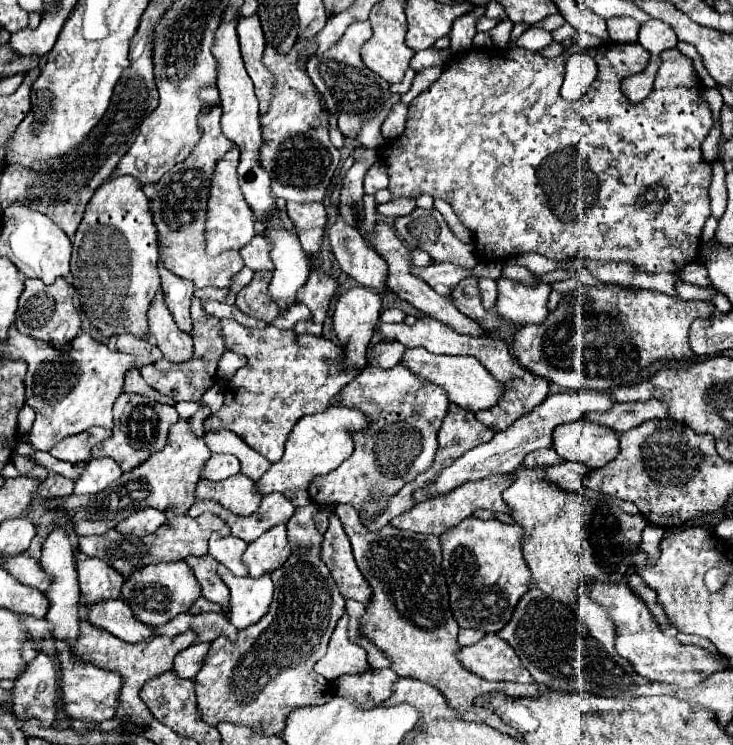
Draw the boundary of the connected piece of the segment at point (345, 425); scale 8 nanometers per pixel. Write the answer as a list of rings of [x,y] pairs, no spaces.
[[[329,407],[327,411],[321,411],[317,415],[305,415],[303,419],[299,419],[299,423],[289,433],[281,461],[273,463],[267,469],[267,473],[255,483],[257,493],[261,497],[269,493],[281,493],[295,507],[303,507],[305,503],[311,503],[309,483],[313,481],[313,477],[325,475],[337,469],[339,463],[345,461],[353,453],[351,429],[361,431],[367,423],[369,423],[367,415],[363,415],[357,409],[347,409],[347,407]]]

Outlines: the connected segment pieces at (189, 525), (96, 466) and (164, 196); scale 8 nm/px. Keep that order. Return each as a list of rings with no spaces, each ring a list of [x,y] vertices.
[[[173,509],[165,511],[169,525],[159,527],[155,533],[147,535],[147,537],[135,537],[135,535],[121,535],[119,531],[111,529],[103,535],[95,535],[95,537],[79,537],[79,551],[87,557],[97,557],[103,559],[105,563],[109,563],[115,571],[119,571],[123,577],[133,575],[133,571],[153,565],[153,563],[173,563],[173,561],[181,561],[189,555],[205,555],[207,553],[207,541],[209,535],[213,531],[217,531],[219,535],[229,535],[229,527],[213,513],[203,513],[197,519],[191,519],[187,515],[179,517],[175,515]]]
[[[89,457],[87,467],[75,483],[77,495],[93,495],[103,491],[111,481],[121,477],[119,465],[109,457]]]
[[[209,105],[209,111],[203,111],[199,119],[201,139],[197,147],[189,153],[189,157],[183,163],[173,167],[169,173],[163,175],[161,181],[157,181],[155,195],[151,199],[153,223],[157,227],[159,249],[165,269],[173,271],[173,275],[177,277],[193,281],[197,289],[229,287],[231,275],[239,273],[243,267],[239,251],[225,251],[217,257],[205,253],[203,227],[205,227],[205,209],[207,209],[211,175],[215,163],[233,147],[233,143],[221,133],[219,121],[221,121],[221,105]]]

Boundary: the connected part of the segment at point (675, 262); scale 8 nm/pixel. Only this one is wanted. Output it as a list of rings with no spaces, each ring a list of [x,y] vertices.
[[[603,43],[601,47],[589,51],[599,67],[597,79],[589,85],[585,95],[579,101],[565,101],[559,95],[563,75],[565,75],[565,63],[575,53],[575,47],[565,49],[555,59],[545,59],[539,53],[531,53],[519,47],[513,49],[469,49],[461,51],[461,55],[453,55],[453,59],[443,69],[443,75],[413,103],[409,103],[407,111],[407,123],[405,131],[391,141],[391,145],[381,147],[381,159],[387,165],[389,171],[389,191],[393,199],[399,197],[421,197],[431,195],[435,199],[447,201],[459,221],[473,233],[475,249],[479,259],[483,261],[503,261],[505,257],[519,255],[519,253],[539,253],[547,259],[563,261],[573,257],[587,257],[587,259],[599,259],[599,261],[631,261],[641,271],[647,273],[679,273],[687,263],[693,263],[699,259],[701,251],[701,231],[705,221],[709,219],[709,183],[711,183],[711,167],[703,161],[701,155],[701,143],[709,135],[713,127],[709,105],[703,99],[703,89],[699,85],[697,73],[693,71],[693,63],[689,57],[679,53],[679,49],[665,49],[659,53],[661,65],[655,75],[655,83],[651,93],[639,101],[633,103],[627,99],[627,95],[621,93],[621,81],[629,75],[643,73],[649,65],[651,53],[645,51],[639,43]]]

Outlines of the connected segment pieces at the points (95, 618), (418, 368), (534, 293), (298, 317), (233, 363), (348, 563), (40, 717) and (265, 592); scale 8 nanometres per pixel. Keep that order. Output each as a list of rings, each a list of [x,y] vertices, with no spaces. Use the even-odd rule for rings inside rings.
[[[121,599],[91,605],[87,619],[91,625],[107,629],[115,637],[129,641],[129,643],[133,643],[133,641],[137,643],[137,641],[155,637],[153,631],[149,631],[149,625],[137,621],[137,617],[133,615],[133,609]]]
[[[423,347],[417,349],[407,349],[401,357],[401,363],[409,367],[413,373],[421,375],[421,379],[429,379],[429,383],[437,383],[447,395],[449,401],[457,403],[459,407],[467,411],[481,411],[481,409],[491,409],[499,403],[503,395],[503,385],[491,377],[491,373],[475,359],[475,357],[461,357],[461,355],[435,355],[429,353]]]
[[[501,277],[497,279],[497,311],[505,319],[511,319],[515,323],[527,325],[527,323],[543,323],[547,317],[547,297],[551,293],[551,287],[547,283],[539,283],[533,287],[525,287],[523,283],[517,283],[513,279]]]
[[[295,305],[289,307],[289,311],[285,311],[285,315],[277,315],[277,319],[273,319],[272,325],[279,329],[293,329],[297,322],[307,320],[311,315],[311,311],[305,305]]]
[[[225,351],[221,361],[219,361],[219,369],[217,369],[217,377],[219,379],[225,379],[229,381],[235,371],[238,371],[240,368],[244,367],[247,363],[245,356],[233,353],[233,351]]]
[[[335,513],[329,515],[329,529],[323,539],[321,559],[327,563],[333,579],[345,599],[355,599],[359,603],[369,601],[371,587],[355,565],[355,559],[351,553],[351,543]]]
[[[39,653],[29,667],[15,679],[13,715],[21,719],[37,719],[41,727],[51,727],[57,717],[57,669],[53,661]]]
[[[219,565],[219,575],[225,581],[225,585],[231,589],[231,609],[233,609],[233,613],[229,613],[229,617],[233,615],[231,623],[237,629],[245,629],[253,623],[261,621],[265,611],[269,611],[269,603],[273,601],[273,581],[271,581],[271,577],[269,575],[263,575],[259,579],[255,579],[255,577],[237,577],[223,565]]]

